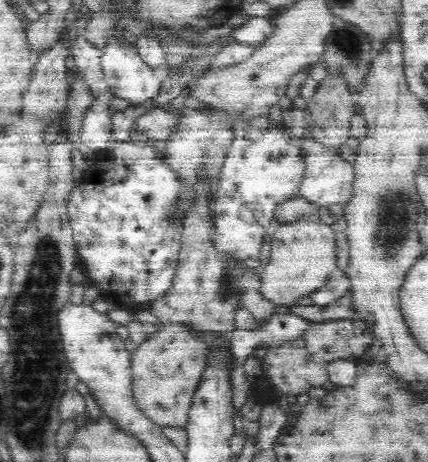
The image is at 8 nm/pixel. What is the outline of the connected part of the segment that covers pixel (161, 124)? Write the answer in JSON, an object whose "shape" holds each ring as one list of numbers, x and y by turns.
{"shape":[[159,107,145,111,134,118,134,135,162,143,167,140,167,134,172,129,177,115,178,111,169,112]]}

